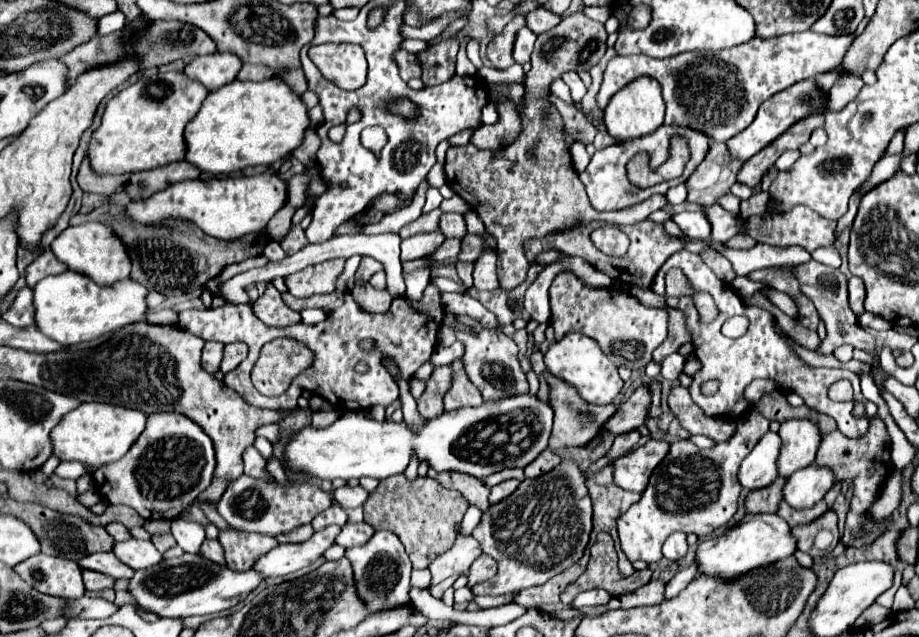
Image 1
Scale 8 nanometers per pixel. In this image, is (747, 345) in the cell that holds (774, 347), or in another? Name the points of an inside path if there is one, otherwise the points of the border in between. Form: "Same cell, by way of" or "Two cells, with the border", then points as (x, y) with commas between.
Same cell, by way of (760, 347), (752, 345)

